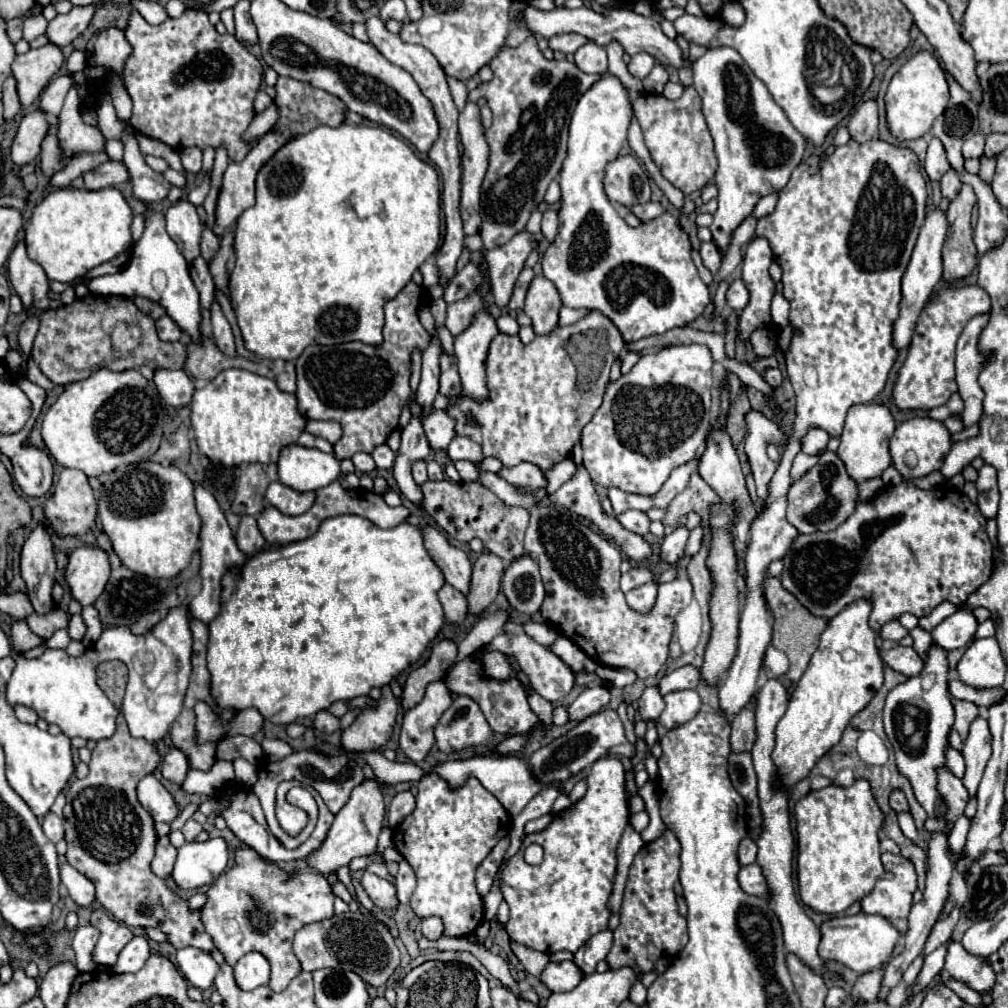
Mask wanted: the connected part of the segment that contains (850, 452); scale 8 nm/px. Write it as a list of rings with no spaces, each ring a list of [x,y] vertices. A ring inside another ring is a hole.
[[[865,403],[865,405],[855,405],[849,409],[837,455],[839,455],[839,459],[843,459],[847,473],[851,475],[851,479],[855,479],[855,483],[863,483],[867,479],[881,477],[881,473],[891,465],[889,439],[891,439],[893,431],[895,431],[895,421],[885,405]]]

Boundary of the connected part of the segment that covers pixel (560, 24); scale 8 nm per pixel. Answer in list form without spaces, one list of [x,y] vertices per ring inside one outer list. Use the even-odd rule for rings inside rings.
[[[527,7],[523,11],[523,25],[529,27],[535,35],[541,35],[547,39],[553,35],[559,35],[559,33],[581,33],[599,45],[607,45],[609,41],[617,39],[629,55],[645,51],[649,55],[653,55],[661,65],[673,65],[677,69],[685,63],[679,45],[673,39],[663,37],[663,31],[659,27],[659,17],[653,17],[653,15],[643,17],[643,15],[637,15],[633,9],[615,7],[609,11],[609,15],[597,15],[593,9],[587,9],[587,7],[581,7],[581,9],[557,7],[553,11],[539,11],[535,7]]]

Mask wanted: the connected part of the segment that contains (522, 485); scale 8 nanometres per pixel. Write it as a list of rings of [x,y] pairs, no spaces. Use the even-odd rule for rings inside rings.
[[[519,463],[515,467],[503,467],[499,475],[507,479],[509,483],[517,485],[519,489],[527,489],[527,491],[537,491],[539,487],[547,485],[541,469],[535,467],[533,463]]]

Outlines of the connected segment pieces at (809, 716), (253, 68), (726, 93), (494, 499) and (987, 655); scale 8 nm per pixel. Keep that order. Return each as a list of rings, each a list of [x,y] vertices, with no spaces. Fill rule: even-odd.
[[[859,599],[859,601],[851,603],[849,607],[845,607],[839,615],[835,615],[829,621],[827,629],[821,635],[821,643],[809,661],[807,671],[803,673],[801,681],[797,683],[795,691],[791,693],[787,713],[777,723],[777,731],[775,731],[777,739],[775,739],[775,749],[771,753],[771,757],[779,769],[781,781],[787,787],[795,785],[797,781],[801,781],[803,777],[809,775],[809,771],[813,769],[817,759],[821,759],[833,745],[839,743],[843,729],[849,725],[853,715],[857,715],[863,707],[867,707],[867,703],[873,699],[875,691],[879,691],[883,685],[883,661],[881,661],[879,649],[875,645],[877,635],[867,625],[869,613],[871,613],[871,603],[867,599]]]
[[[187,9],[177,19],[167,19],[161,25],[149,25],[137,11],[131,11],[125,37],[133,47],[125,59],[123,83],[133,99],[131,127],[137,133],[145,133],[151,139],[163,141],[173,149],[181,147],[225,147],[229,161],[243,161],[247,151],[259,143],[259,139],[245,141],[243,133],[255,117],[253,99],[263,81],[263,67],[255,55],[251,55],[233,35],[219,35],[201,9]]]
[[[733,47],[709,49],[693,63],[695,89],[703,99],[703,113],[711,137],[715,141],[715,155],[719,161],[715,173],[719,207],[713,215],[711,233],[713,243],[721,255],[727,253],[733,231],[753,213],[755,203],[771,191],[781,191],[791,171],[801,163],[805,139],[789,123],[783,109],[773,101],[761,79],[753,75],[739,51]]]
[[[427,481],[421,485],[423,509],[457,541],[471,541],[479,537],[485,543],[485,549],[499,555],[505,563],[521,557],[523,535],[529,525],[529,511],[523,507],[505,505],[495,493],[487,491],[481,483],[455,483],[455,481]]]
[[[993,637],[975,639],[957,663],[959,679],[973,689],[1001,687],[1007,663]]]

